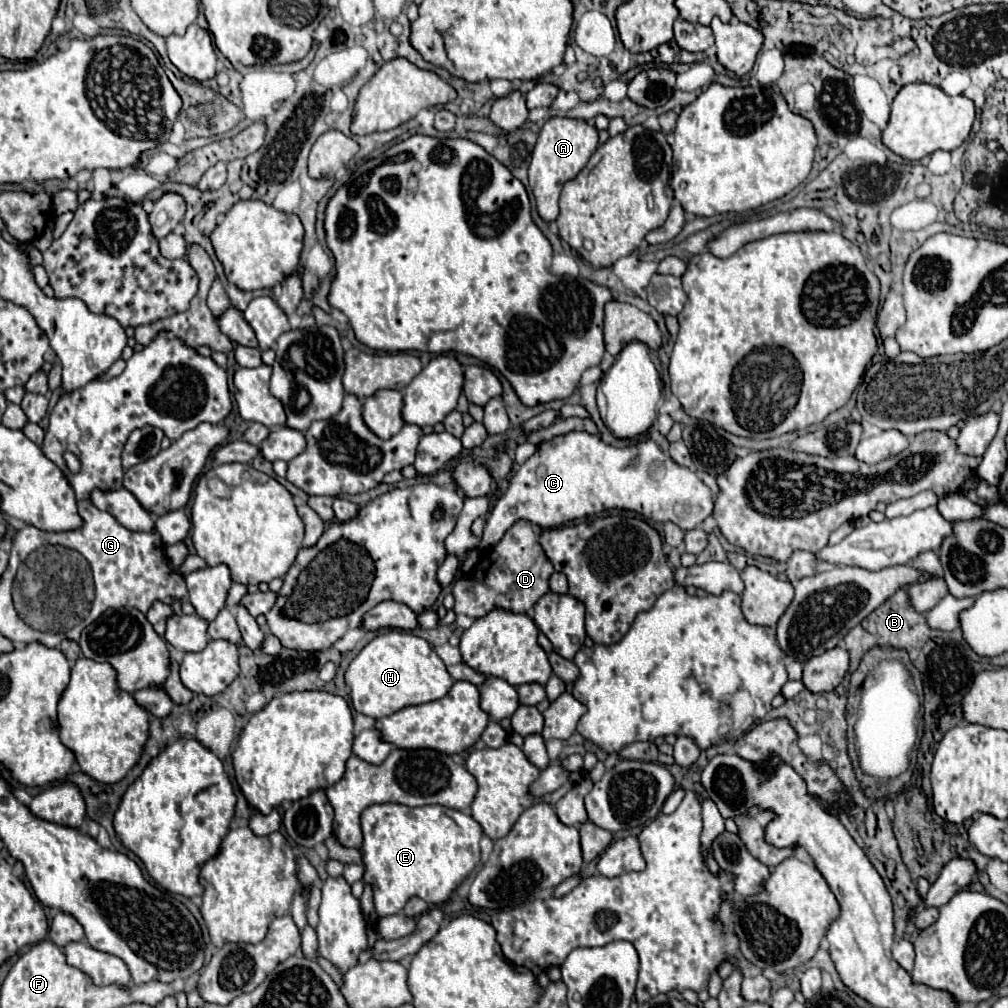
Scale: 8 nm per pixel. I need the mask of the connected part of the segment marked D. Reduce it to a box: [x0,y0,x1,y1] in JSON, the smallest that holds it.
[453,520,553,618]

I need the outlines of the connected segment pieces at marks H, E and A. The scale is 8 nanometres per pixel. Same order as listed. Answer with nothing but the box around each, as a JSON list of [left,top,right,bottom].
[[345,630,455,718],[361,804,483,918],[529,118,597,222]]

